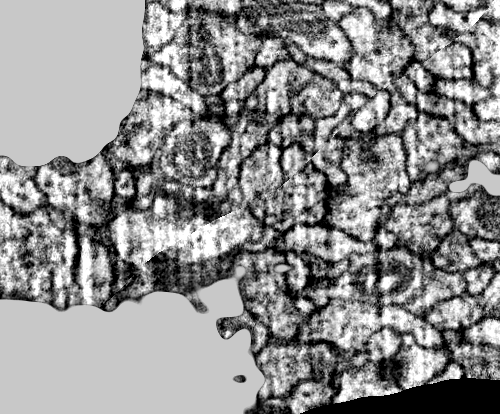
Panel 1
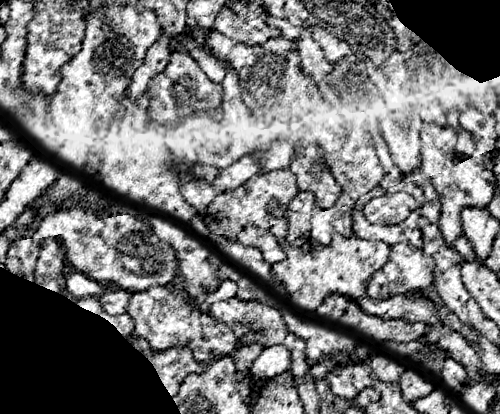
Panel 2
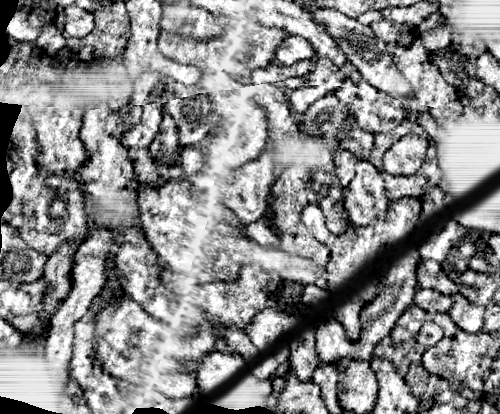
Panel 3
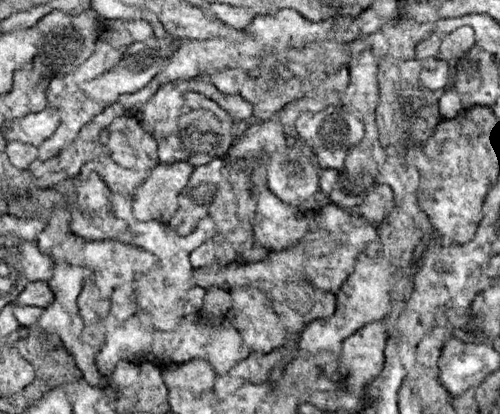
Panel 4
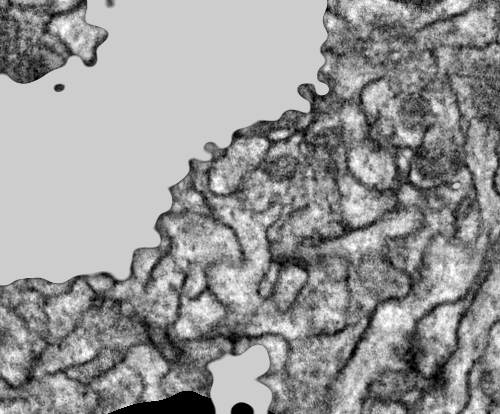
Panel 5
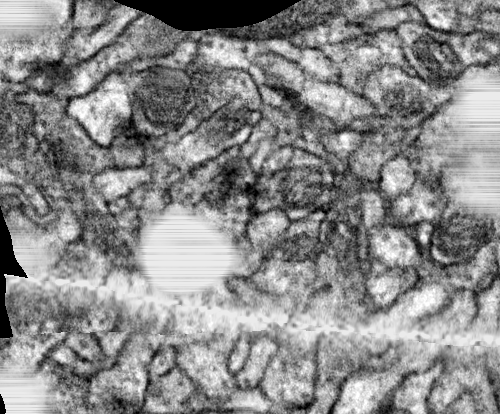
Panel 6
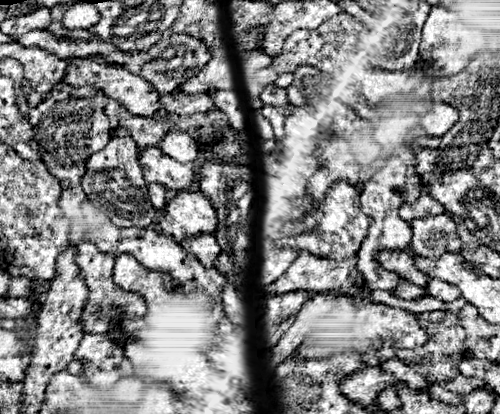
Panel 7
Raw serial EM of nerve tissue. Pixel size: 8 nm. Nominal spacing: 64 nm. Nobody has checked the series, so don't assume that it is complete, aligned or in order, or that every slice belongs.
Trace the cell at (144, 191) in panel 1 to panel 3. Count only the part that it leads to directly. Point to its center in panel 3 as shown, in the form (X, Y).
(192, 160)

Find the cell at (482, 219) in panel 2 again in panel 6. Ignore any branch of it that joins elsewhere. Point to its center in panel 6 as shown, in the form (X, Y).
(112, 184)

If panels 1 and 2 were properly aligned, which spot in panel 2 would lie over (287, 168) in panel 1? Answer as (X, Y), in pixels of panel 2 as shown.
(288, 205)

